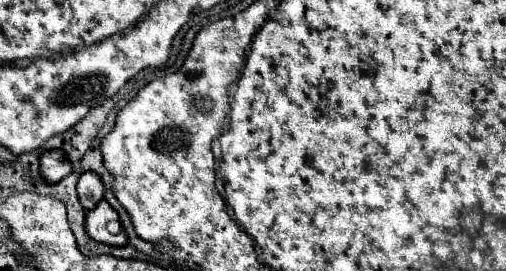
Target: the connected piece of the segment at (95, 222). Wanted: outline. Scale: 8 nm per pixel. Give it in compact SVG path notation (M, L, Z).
M103 199L93 211L87 213L85 217L85 229L87 235L91 235L95 241L99 243L107 243L107 245L121 245L121 241L127 241L125 231L121 229L119 233L111 233L109 231L109 223L111 221L119 221L119 215L115 213L115 209L111 209L111 205Z

